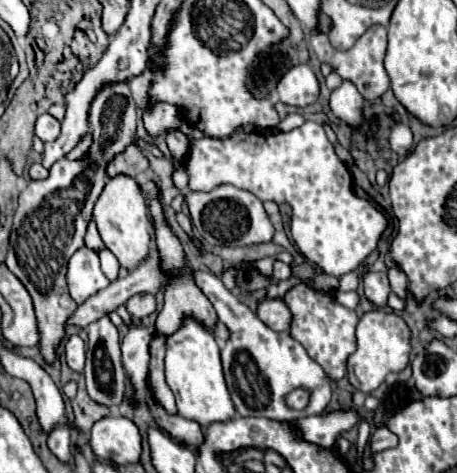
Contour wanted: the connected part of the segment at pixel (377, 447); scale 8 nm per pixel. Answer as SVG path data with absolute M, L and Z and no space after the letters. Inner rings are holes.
M377 427L369 445L371 445L371 453L379 453L383 449L397 445L397 437L393 437L393 433L387 427Z

